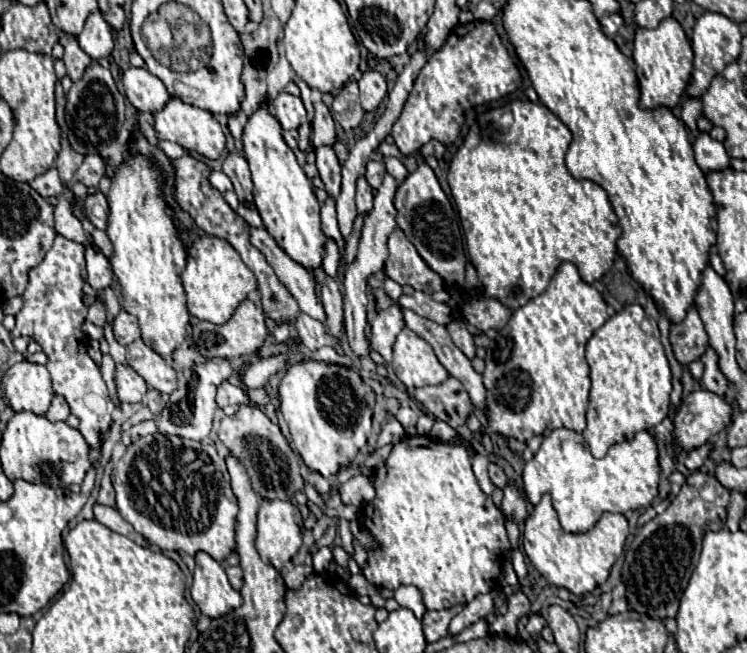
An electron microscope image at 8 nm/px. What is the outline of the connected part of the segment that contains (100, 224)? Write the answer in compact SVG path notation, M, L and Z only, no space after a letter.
M102 193L96 195L88 195L86 197L86 217L94 223L94 227L98 229L106 229L108 223L108 201Z

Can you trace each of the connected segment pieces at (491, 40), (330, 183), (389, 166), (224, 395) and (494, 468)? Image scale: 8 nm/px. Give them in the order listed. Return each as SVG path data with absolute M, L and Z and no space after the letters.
M472 21L466 25L458 25L456 29L452 29L444 47L428 59L428 63L422 67L420 75L416 77L414 89L410 91L406 105L404 105L398 121L392 127L392 137L396 141L396 147L400 151L418 151L430 139L438 139L442 145L452 145L458 139L466 113L472 107L476 107L478 103L498 101L506 95L512 95L520 87L522 87L520 71L518 71L514 59L508 55L496 27L490 21Z
M332 147L316 149L316 167L324 181L324 191L328 193L328 197L338 199L342 177L340 177L340 163L338 163Z
M388 157L384 163L386 163L386 171L388 171L398 183L402 183L402 181L408 177L408 171L406 171L406 167L400 163L400 159Z
M228 381L220 385L218 395L216 395L216 405L220 409L224 409L226 405L234 405L234 403L246 403L246 393L242 391L242 387L234 387Z
M490 463L490 465L488 465L488 473L490 473L490 479L492 479L492 483L494 483L498 489L504 489L504 487L508 485L508 479L506 479L504 471L502 471L498 465Z

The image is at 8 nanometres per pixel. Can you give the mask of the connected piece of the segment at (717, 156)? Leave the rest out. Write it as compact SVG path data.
M700 133L694 141L694 157L698 167L708 173L708 171L718 171L730 165L730 157L724 149L724 145L716 139L712 139L708 133Z

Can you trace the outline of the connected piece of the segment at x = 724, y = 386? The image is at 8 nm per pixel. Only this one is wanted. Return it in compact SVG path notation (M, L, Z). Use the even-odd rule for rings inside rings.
M708 349L704 355L702 355L702 363L704 363L704 375L702 375L702 385L704 389L720 395L720 397L726 397L726 391L728 391L728 381L726 377L720 373L718 369L718 357L712 349Z

